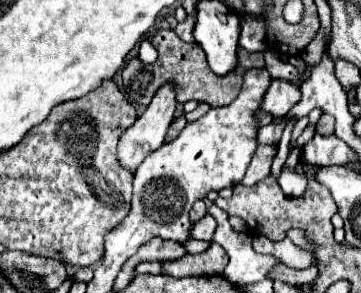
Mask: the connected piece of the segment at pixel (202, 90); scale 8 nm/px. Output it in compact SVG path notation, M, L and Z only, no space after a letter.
M159 30L155 36L153 36L153 46L157 48L159 52L159 58L153 62L153 64L143 64L139 58L131 58L127 62L127 66L121 70L121 78L123 78L123 88L125 88L125 94L127 98L131 98L133 102L141 104L141 106L147 106L151 102L151 98L155 96L155 92L167 84L167 82L173 82L177 78L183 76L183 102L187 100L197 100L197 102L207 102L209 106L225 106L229 104L239 88L241 88L241 82L243 82L243 72L257 66L265 66L263 62L263 52L247 52L239 46L239 62L233 70L233 74L227 74L227 76L217 76L209 70L207 66L207 60L205 60L205 52L199 44L187 44L183 42L181 38L177 38L177 34L173 30Z

